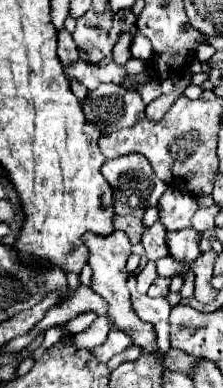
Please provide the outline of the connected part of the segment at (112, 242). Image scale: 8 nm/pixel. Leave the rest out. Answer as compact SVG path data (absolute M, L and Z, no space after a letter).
M115 230L107 236L101 236L101 234L95 234L95 232L85 232L83 242L89 248L89 266L93 270L91 290L97 292L101 298L105 298L109 302L111 322L117 324L119 330L127 332L133 338L133 344L143 348L143 354L159 352L159 346L155 342L155 330L151 328L151 324L141 322L137 318L137 314L133 312L133 308L131 308L129 290L127 290L127 270L125 270L125 262L131 256L131 242L129 242L127 234L123 230Z

